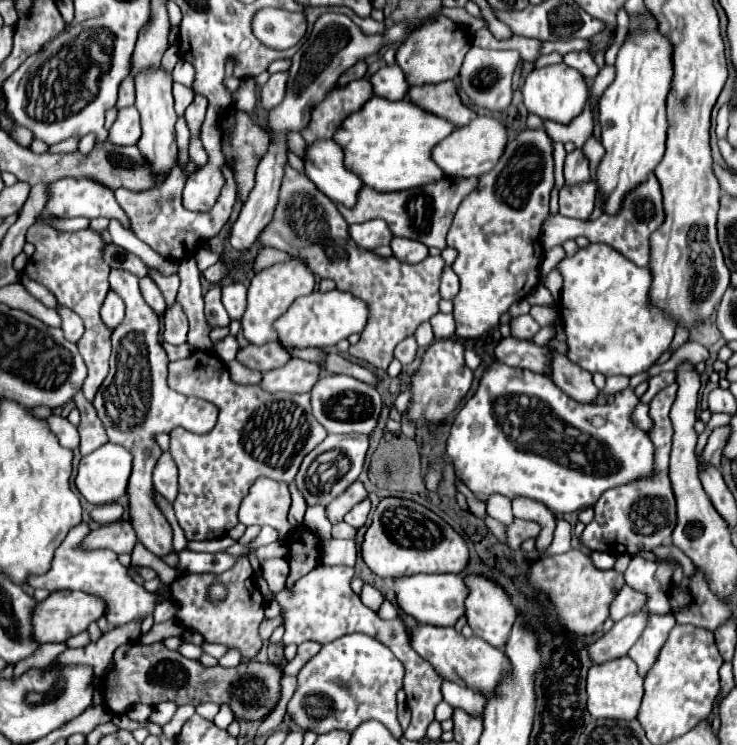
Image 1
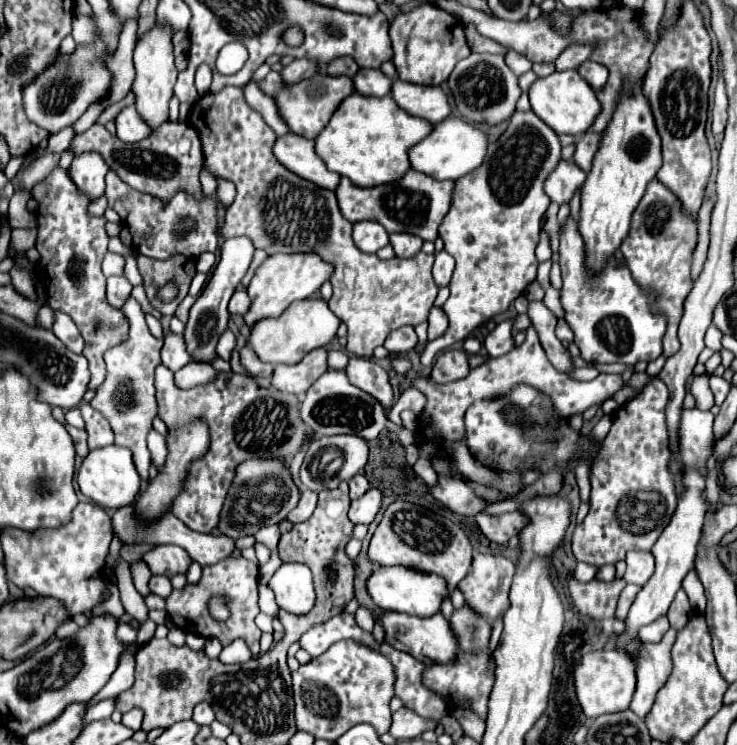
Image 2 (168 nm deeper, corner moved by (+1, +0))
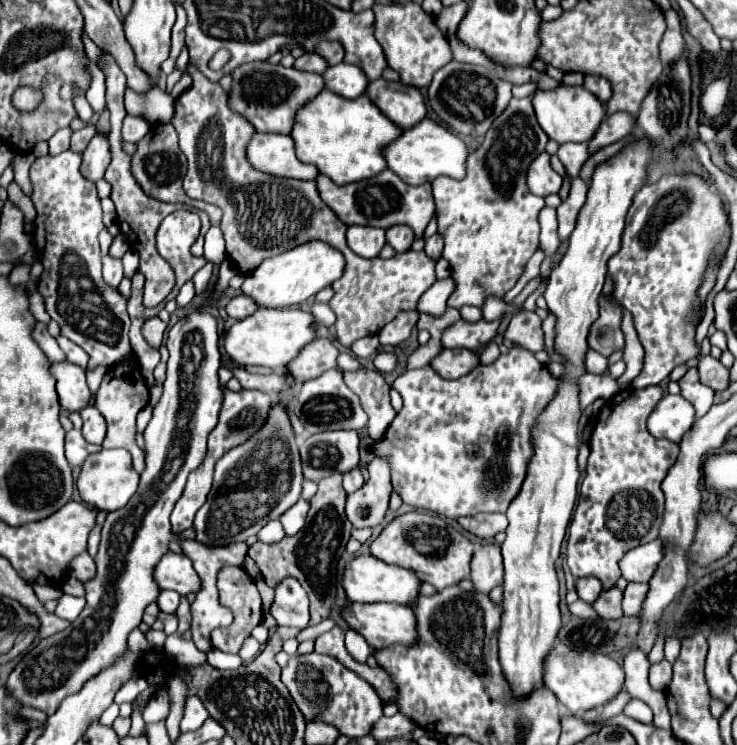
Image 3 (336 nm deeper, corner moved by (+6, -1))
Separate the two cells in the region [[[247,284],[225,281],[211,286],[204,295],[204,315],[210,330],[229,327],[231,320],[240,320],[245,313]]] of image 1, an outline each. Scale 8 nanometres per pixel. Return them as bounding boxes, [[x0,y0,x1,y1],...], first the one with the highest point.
[[222,281,248,320],[204,284,230,330]]

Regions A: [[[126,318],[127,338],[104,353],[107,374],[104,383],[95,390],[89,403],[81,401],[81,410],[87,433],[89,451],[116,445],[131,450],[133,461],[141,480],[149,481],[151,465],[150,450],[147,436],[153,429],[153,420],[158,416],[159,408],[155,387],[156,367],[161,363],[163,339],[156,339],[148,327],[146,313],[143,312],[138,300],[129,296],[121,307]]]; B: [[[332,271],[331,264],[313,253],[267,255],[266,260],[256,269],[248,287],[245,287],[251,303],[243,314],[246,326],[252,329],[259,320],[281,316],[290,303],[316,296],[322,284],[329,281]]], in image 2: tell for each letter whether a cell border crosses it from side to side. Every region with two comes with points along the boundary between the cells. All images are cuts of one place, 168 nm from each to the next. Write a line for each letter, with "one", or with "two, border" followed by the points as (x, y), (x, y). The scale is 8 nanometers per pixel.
A: two, border (88, 403), (109, 424), (114, 437), (113, 444)
B: one

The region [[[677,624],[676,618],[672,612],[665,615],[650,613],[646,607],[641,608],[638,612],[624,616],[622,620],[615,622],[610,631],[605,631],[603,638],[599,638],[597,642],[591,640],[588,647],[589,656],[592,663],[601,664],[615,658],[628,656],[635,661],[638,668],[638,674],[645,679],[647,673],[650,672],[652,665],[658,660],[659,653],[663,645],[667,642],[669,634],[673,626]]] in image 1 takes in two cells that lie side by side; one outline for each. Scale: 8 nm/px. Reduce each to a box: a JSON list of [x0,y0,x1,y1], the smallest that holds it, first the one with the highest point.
[[588,607,649,664],[628,612,677,679]]

